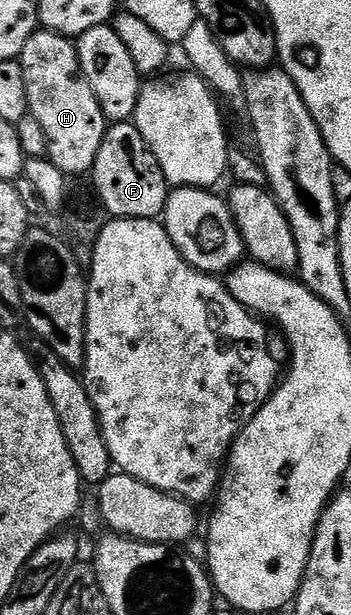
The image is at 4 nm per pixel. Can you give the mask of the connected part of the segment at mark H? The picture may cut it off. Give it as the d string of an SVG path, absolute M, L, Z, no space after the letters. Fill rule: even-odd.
M37 29L22 48L18 59L22 76L26 78L28 113L42 126L46 134L46 157L65 176L87 175L92 169L98 148L104 139L106 119L90 84L80 70L73 39Z

